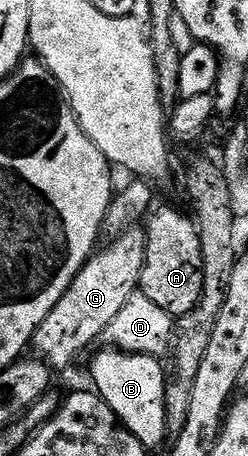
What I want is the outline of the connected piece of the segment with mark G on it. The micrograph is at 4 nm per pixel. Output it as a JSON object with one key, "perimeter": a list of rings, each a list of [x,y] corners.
{"perimeter":[[[129,226],[119,234],[111,237],[112,241],[103,248],[97,247],[92,255],[85,260],[83,266],[76,271],[74,278],[66,286],[66,290],[62,290],[62,294],[58,298],[58,302],[54,302],[54,306],[50,306],[50,310],[46,314],[46,318],[42,318],[40,325],[34,330],[30,344],[42,357],[49,369],[64,368],[87,344],[94,340],[99,341],[106,330],[106,326],[111,319],[118,314],[118,310],[122,309],[126,298],[134,291],[137,291],[140,282],[140,271],[144,265],[144,234],[143,227]]]}

